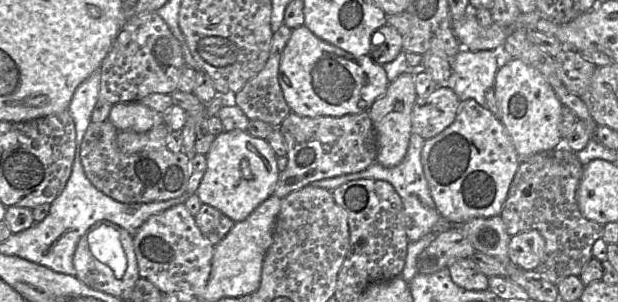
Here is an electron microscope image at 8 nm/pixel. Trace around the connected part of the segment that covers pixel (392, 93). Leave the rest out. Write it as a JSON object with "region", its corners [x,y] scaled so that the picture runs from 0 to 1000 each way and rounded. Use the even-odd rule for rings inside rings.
{"region":[[[667,232],[629,275],[625,305],[602,344],[597,381],[610,450],[608,533],[621,553],[639,553],[654,526],[667,444],[667,368],[675,334]]]}

